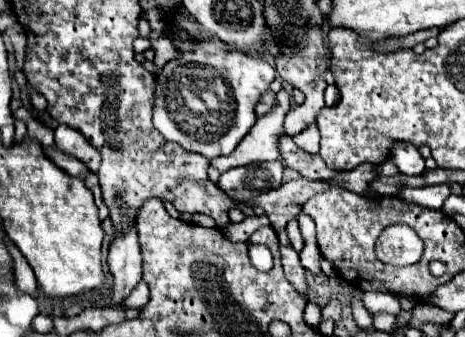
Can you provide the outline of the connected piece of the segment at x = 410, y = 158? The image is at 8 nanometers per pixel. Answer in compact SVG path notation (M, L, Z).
M396 142L396 146L392 148L392 162L406 176L420 176L426 172L422 154L418 152L416 146L412 146L408 142Z

